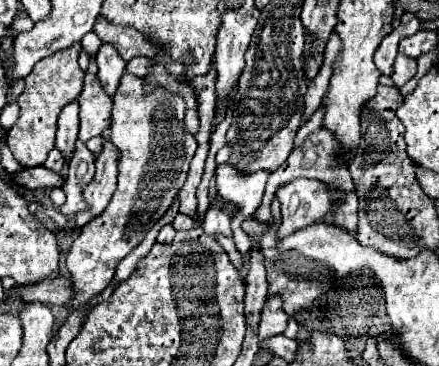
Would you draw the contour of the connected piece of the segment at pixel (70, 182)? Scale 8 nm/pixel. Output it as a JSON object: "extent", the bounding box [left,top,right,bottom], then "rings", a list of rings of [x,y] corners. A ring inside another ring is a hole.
{"extent":[59,141,95,215],"rings":[[[79,141],[75,155],[67,165],[67,179],[63,183],[63,191],[67,195],[65,205],[59,207],[63,215],[73,215],[77,211],[87,209],[87,203],[83,201],[81,193],[91,183],[93,175],[95,175],[95,155],[85,147],[83,141]]]}

